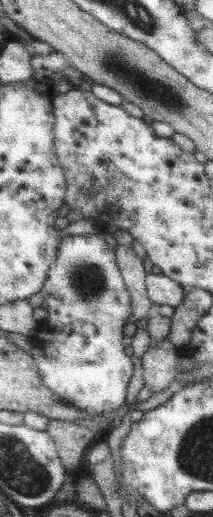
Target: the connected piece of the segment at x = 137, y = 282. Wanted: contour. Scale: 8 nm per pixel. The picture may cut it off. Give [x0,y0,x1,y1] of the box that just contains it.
[114,243,152,324]

